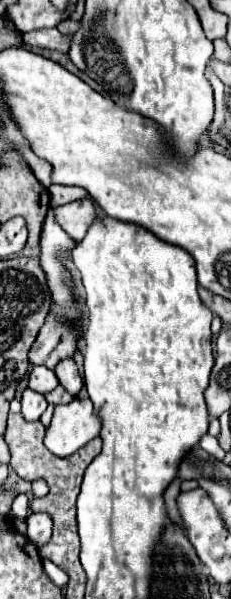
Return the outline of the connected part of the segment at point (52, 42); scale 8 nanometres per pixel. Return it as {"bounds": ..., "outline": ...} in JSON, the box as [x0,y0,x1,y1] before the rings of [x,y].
{"bounds":[22,28,68,52],"outline":[[[42,28],[42,30],[28,32],[22,36],[22,40],[26,46],[38,46],[38,48],[68,52],[68,36],[60,34],[58,28]]]}

